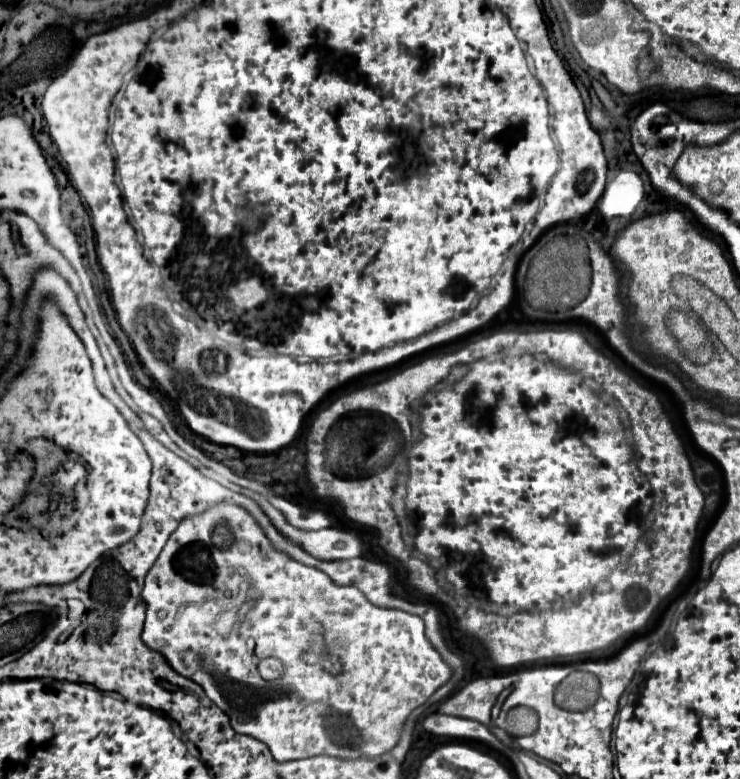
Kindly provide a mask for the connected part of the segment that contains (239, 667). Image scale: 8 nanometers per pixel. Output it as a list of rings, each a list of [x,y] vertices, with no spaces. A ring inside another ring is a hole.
[[[222,503],[218,507],[208,509],[204,515],[184,519],[178,525],[178,529],[170,535],[170,539],[168,539],[166,547],[162,549],[160,557],[156,559],[156,563],[148,571],[142,597],[148,605],[144,633],[142,633],[144,643],[150,649],[160,651],[166,657],[166,661],[172,665],[174,671],[178,671],[180,675],[184,675],[184,677],[196,681],[198,685],[202,685],[206,695],[230,717],[232,727],[238,733],[246,733],[246,735],[252,735],[252,737],[264,741],[270,747],[276,761],[304,759],[304,757],[312,757],[312,755],[336,755],[336,757],[346,757],[346,759],[382,755],[398,743],[400,729],[402,729],[406,717],[412,713],[412,709],[422,705],[438,687],[442,687],[450,679],[450,673],[452,673],[450,667],[442,661],[440,653],[428,643],[428,639],[424,635],[424,621],[420,617],[408,615],[408,613],[396,611],[396,609],[380,609],[380,607],[372,605],[356,587],[350,587],[350,585],[348,587],[338,587],[330,581],[330,577],[326,577],[326,573],[322,573],[318,569],[312,569],[312,567],[306,567],[298,561],[274,551],[270,541],[262,533],[262,529],[254,521],[254,517],[246,511],[242,511],[242,507],[236,507],[236,505]],[[228,569],[238,569],[240,575],[246,573],[246,577],[250,577],[250,581],[254,583],[254,589],[258,591],[254,595],[260,595],[258,599],[244,601],[248,605],[246,613],[240,613],[242,601],[234,603],[234,601],[228,599],[230,597],[228,595],[228,581],[222,583],[222,579],[220,579],[220,575],[228,575]],[[270,655],[278,657],[284,663],[284,675],[282,675],[280,681],[264,681],[258,673],[258,661],[262,657],[270,657]]]

